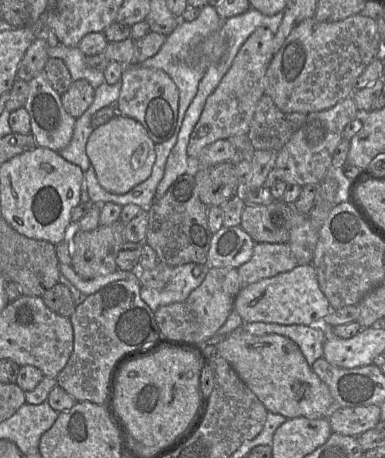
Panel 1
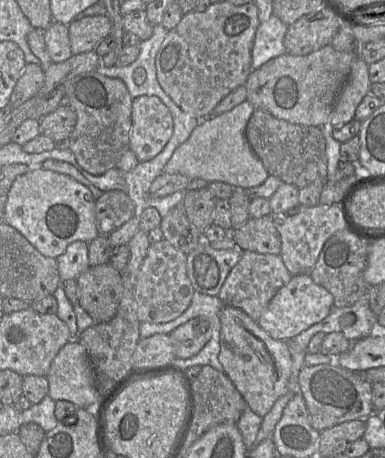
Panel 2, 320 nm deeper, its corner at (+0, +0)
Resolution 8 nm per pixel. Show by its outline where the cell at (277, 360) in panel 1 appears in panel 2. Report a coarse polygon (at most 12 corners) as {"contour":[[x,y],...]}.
{"contour":[[224,305],[218,359],[263,418],[287,392],[291,355]]}

